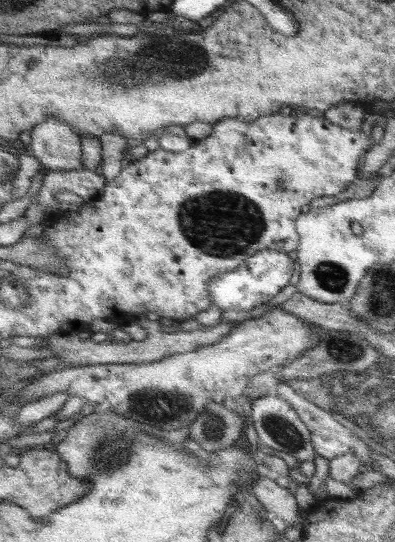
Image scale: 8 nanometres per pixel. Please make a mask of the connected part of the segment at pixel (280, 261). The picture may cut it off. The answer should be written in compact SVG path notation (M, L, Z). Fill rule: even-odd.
M260 250L247 258L246 262L228 274L220 274L212 278L210 286L211 304L216 304L223 311L234 309L237 311L252 311L254 307L267 303L286 284L290 284L290 276L294 272L294 262L288 253L276 250Z

